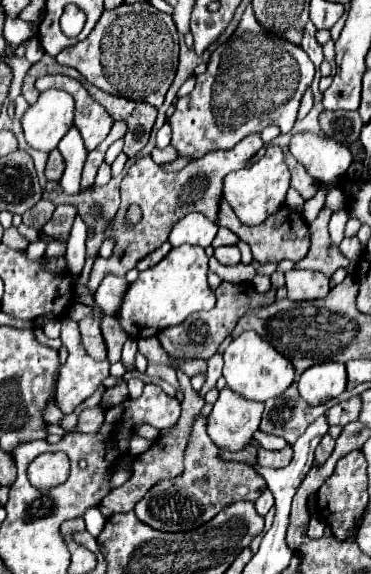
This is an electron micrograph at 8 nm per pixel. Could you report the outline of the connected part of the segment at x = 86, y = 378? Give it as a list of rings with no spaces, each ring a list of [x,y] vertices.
[[[64,317],[62,319],[62,333],[60,333],[60,339],[62,343],[68,347],[68,359],[60,371],[60,379],[58,379],[58,407],[64,411],[64,413],[72,413],[84,399],[88,399],[100,385],[102,381],[110,376],[110,362],[106,359],[102,362],[94,361],[86,355],[86,351],[82,351],[82,345],[80,345],[80,331],[78,331],[78,323]]]

